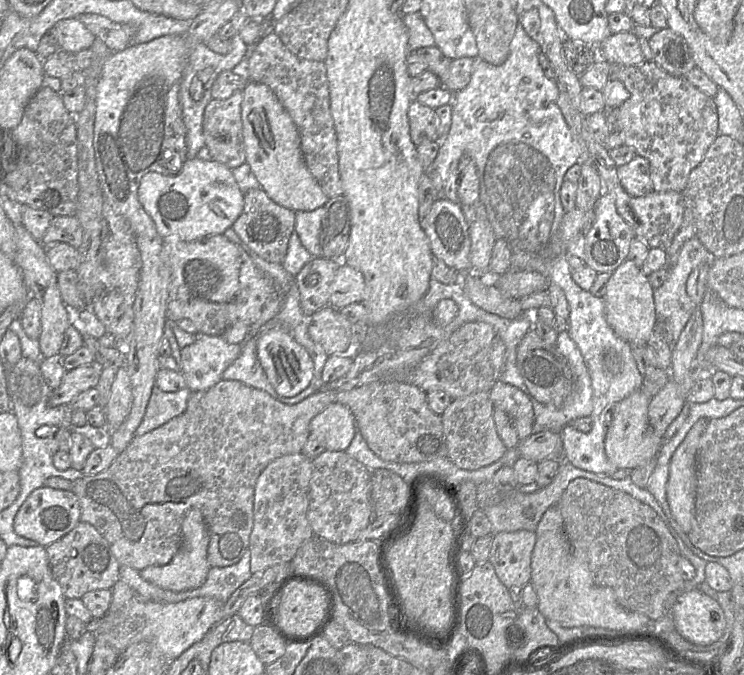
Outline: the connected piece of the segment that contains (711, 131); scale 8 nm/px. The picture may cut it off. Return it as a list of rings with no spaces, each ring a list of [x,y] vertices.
[[[652,61],[637,66],[611,64],[610,78],[621,81],[629,97],[619,107],[606,109],[610,132],[622,132],[624,145],[648,160],[653,190],[682,193],[691,171],[703,160],[718,134],[718,115],[713,98],[683,77],[668,74]]]

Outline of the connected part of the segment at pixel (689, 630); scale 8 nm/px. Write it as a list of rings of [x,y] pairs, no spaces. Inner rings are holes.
[[[696,589],[678,595],[670,616],[678,633],[695,646],[711,645],[725,633],[722,608],[716,600]]]

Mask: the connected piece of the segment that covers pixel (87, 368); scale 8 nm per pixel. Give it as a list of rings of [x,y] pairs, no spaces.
[[[92,363],[67,371],[60,385],[52,390],[48,406],[67,405],[81,393],[95,388],[102,370],[103,368],[98,363]]]

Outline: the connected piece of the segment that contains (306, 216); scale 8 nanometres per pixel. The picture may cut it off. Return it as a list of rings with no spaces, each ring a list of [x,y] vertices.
[[[324,207],[309,212],[295,213],[295,233],[298,234],[302,245],[313,257],[322,257],[323,251],[319,236]]]

